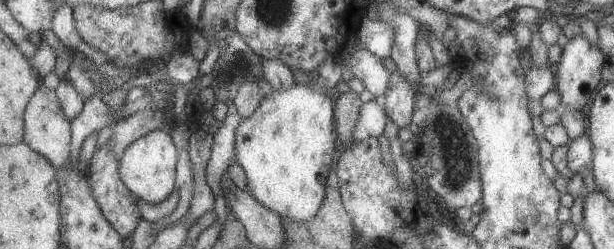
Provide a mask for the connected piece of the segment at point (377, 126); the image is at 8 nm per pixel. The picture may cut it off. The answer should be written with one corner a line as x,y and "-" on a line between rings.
379,100
363,102
360,107
360,116
354,131
354,142
370,137
379,138
385,131
389,117
383,104

